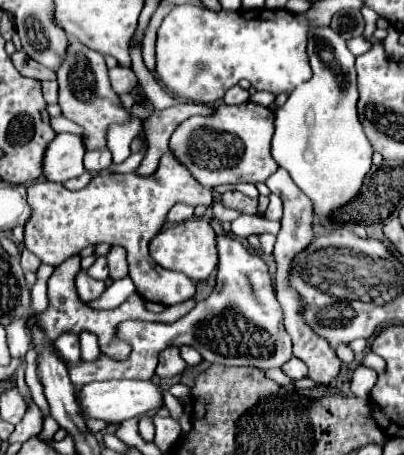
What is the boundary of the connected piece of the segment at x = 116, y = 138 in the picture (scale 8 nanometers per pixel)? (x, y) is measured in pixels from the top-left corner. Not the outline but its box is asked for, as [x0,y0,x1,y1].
[107,117,141,164]

